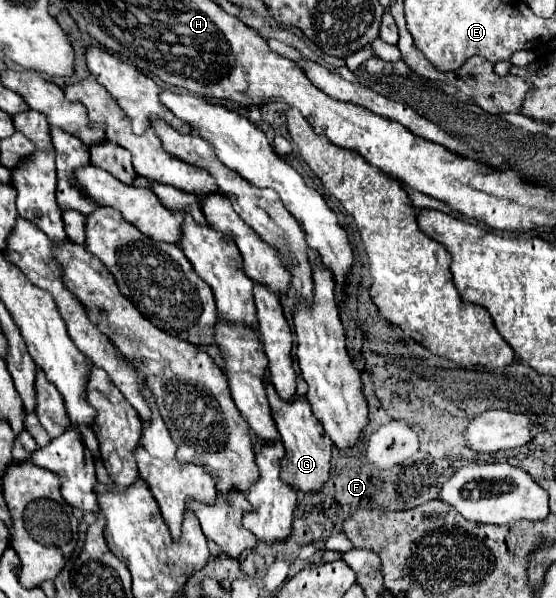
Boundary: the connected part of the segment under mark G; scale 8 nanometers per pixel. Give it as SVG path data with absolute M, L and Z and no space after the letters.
M266 383L268 401L272 407L272 417L276 421L276 427L282 435L282 443L286 447L286 457L282 459L282 473L280 479L288 483L292 489L302 493L318 493L324 489L328 475L330 475L330 457L332 457L332 441L326 435L320 421L310 411L310 405L304 397L294 397L292 403L278 397L274 387Z

